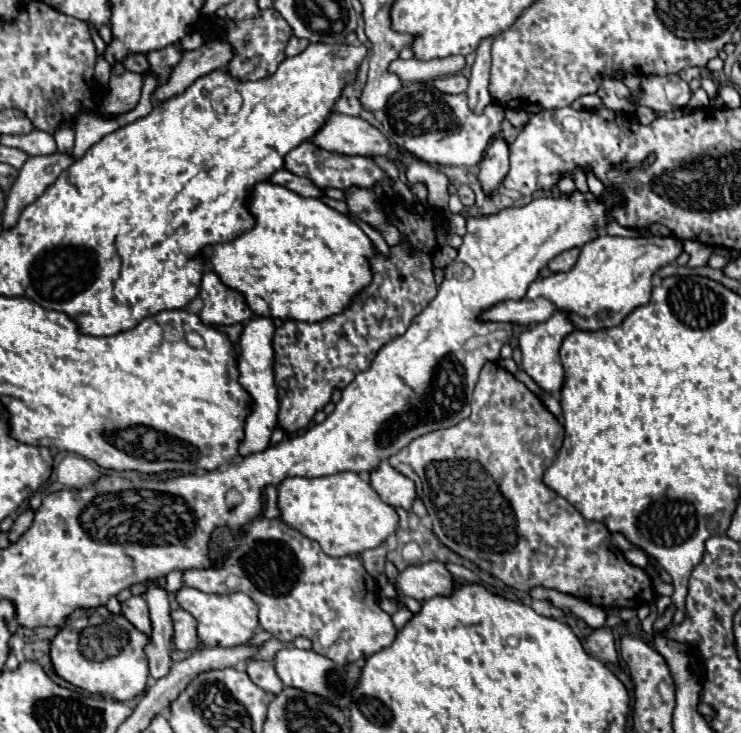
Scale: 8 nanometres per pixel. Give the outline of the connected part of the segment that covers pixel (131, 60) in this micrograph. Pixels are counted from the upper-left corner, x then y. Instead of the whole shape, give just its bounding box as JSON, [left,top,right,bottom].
[124,54,150,74]

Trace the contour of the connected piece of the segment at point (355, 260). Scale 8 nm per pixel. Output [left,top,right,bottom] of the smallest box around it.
[204,182,376,322]

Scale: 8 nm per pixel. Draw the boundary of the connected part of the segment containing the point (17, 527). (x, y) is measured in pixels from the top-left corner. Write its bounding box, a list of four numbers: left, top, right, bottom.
[8,510,34,542]

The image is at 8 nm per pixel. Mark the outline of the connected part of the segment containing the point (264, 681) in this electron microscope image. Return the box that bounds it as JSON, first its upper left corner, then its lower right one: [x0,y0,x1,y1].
[248,660,284,696]

